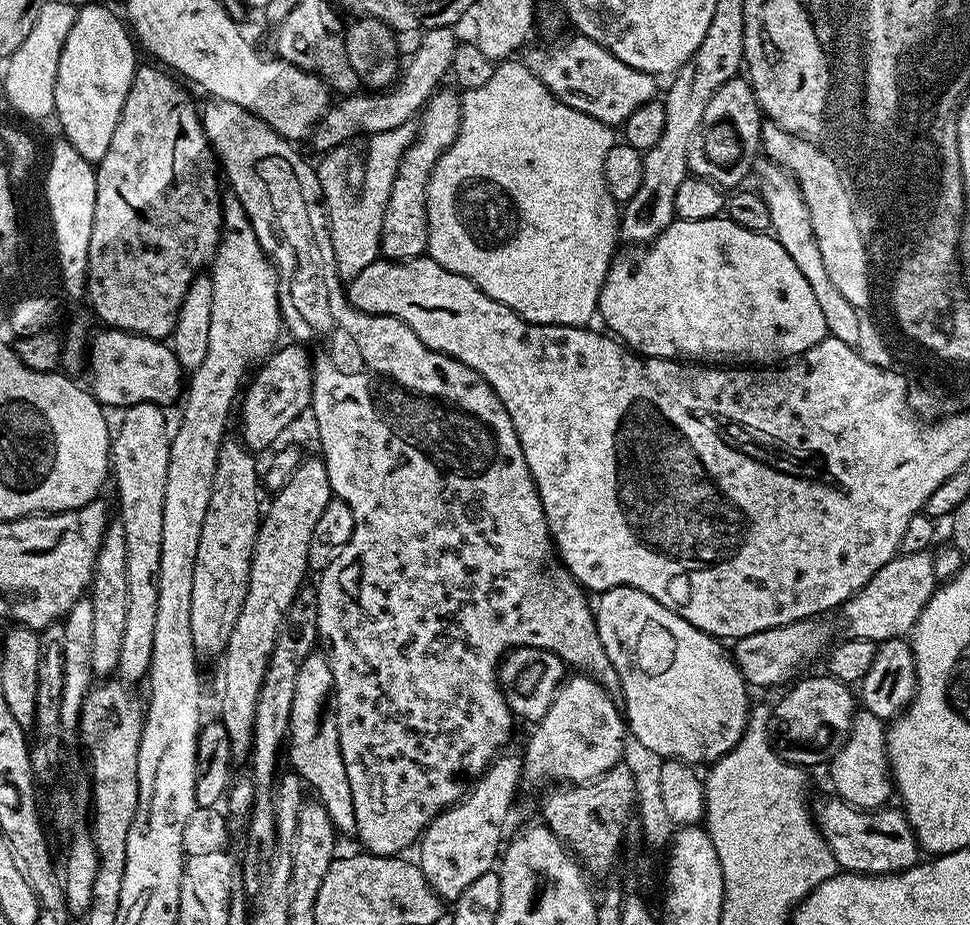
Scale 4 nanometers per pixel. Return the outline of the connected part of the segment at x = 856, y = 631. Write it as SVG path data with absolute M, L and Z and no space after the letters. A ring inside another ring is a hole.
M931 551L905 556L897 554L842 606L844 628L848 631L845 633L851 638L866 638L877 642L907 637L937 587Z

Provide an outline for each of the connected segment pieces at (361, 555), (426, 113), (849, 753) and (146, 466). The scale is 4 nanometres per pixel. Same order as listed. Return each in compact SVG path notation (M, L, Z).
M212 98L212 99L209 99L209 100L208 100L208 101L207 101L207 102L208 102L208 103L209 103L209 104L208 104L208 105L206 105L206 106L205 106L205 108L204 108L204 105L203 105L203 108L202 108L202 111L201 111L201 112L200 112L200 121L201 121L201 122L202 122L202 126L203 126L203 127L204 127L204 133L205 133L205 134L206 134L206 138L207 138L207 139L208 139L208 144L209 144L209 146L211 146L211 148L212 148L212 151L213 151L213 153L214 153L214 155L215 155L215 157L216 157L216 159L217 159L217 161L219 161L219 163L220 163L220 164L221 164L221 165L222 165L222 172L223 172L223 175L224 175L224 176L225 176L225 177L226 177L226 180L227 180L227 176L226 176L226 175L228 175L228 180L229 180L229 182L230 182L230 183L232 183L232 188L230 188L230 192L231 192L231 195L234 195L234 196L236 196L236 197L237 197L237 198L238 198L238 202L242 202L242 208L243 208L243 209L244 209L244 210L246 210L246 214L247 214L247 215L248 215L248 217L250 217L250 219L251 219L251 220L252 220L252 225L253 225L253 226L254 226L254 234L255 234L255 235L256 235L256 237L257 237L257 238L258 238L258 242L259 242L259 243L260 243L260 249L262 249L262 250L263 250L263 251L264 251L264 252L265 252L265 253L266 253L266 255L267 255L267 256L268 256L268 259L269 259L269 260L271 260L271 261L272 261L272 264L273 264L273 265L274 265L274 267L276 267L276 281L277 281L277 282L278 282L278 302L279 302L279 303L280 303L280 318L281 318L281 321L282 321L282 324L283 324L283 327L284 327L284 328L285 328L285 329L287 329L287 331L288 331L288 328L289 328L289 330L290 330L290 331L292 331L292 336L291 336L291 339L292 339L292 340L293 340L293 341L296 341L296 342L309 342L309 341L308 341L308 340L312 340L312 339L316 339L316 340L321 340L321 342L322 342L322 343L324 343L324 344L328 344L328 345L326 345L326 346L325 346L325 348L320 348L320 349L318 349L318 350L317 350L317 352L314 352L314 359L313 359L313 361L312 361L312 402L311 402L311 405L310 405L310 416L313 416L313 418L314 418L314 419L316 419L316 432L317 432L317 434L318 434L318 435L320 435L320 452L321 452L321 453L320 453L320 452L319 452L319 455L320 455L320 456L321 456L321 457L322 457L322 459L323 459L323 462L324 462L324 465L325 465L325 466L326 466L326 474L330 474L330 486L331 486L331 487L332 487L332 495L333 495L333 497L335 497L335 499L337 499L337 500L344 500L344 501L346 501L346 503L348 503L348 505L349 505L349 506L350 506L350 510L351 510L351 511L352 511L352 513L353 513L353 514L354 514L354 530L353 530L353 531L352 531L352 533L351 533L351 534L350 534L350 542L346 542L346 546L345 546L345 547L344 547L344 549L343 549L343 550L342 550L342 551L341 551L341 552L340 552L340 553L339 553L339 554L338 554L338 558L334 558L334 562L330 562L330 566L326 566L326 567L325 567L325 568L324 568L324 571L323 571L323 572L321 572L321 573L319 573L319 576L318 576L318 580L320 580L320 584L319 584L319 583L317 583L317 584L316 584L316 585L315 585L315 590L316 590L316 601L317 601L317 602L318 602L318 630L319 630L319 631L320 631L320 634L319 634L319 639L320 639L320 640L321 640L321 641L322 641L322 644L323 644L323 647L324 647L324 644L325 644L325 646L326 646L326 647L328 647L328 649L326 649L326 655L327 655L327 657L328 657L328 659L329 659L329 661L328 661L328 665L329 665L329 666L330 666L330 674L334 674L334 686L333 686L333 687L332 687L332 691L333 691L333 693L334 693L334 711L335 711L335 713L336 713L336 725L337 725L337 726L338 726L338 746L339 746L339 747L340 747L340 749L341 749L341 750L342 750L342 762L343 762L343 763L344 763L344 765L345 765L345 766L346 766L346 778L350 778L350 794L351 794L351 795L352 795L352 801L353 801L353 802L354 802L354 818L355 818L355 819L356 819L356 831L355 831L355 835L356 835L356 836L357 836L357 837L359 837L359 836L360 836L360 840L361 840L361 842L362 842L362 843L364 843L364 844L365 844L365 846L366 846L366 847L368 847L368 848L365 848L365 849L367 849L367 851L368 851L368 852L369 852L369 853L371 853L371 855L373 855L373 856L400 856L400 855L401 855L401 854L404 854L404 853L407 853L407 852L404 852L404 851L406 851L406 850L407 850L407 848L408 848L408 847L410 847L410 846L411 846L411 844L412 844L412 847L413 847L413 845L415 845L415 844L416 844L416 843L417 843L417 841L419 841L419 839L420 839L420 837L421 837L421 836L423 836L423 835L424 835L424 832L425 832L425 830L427 830L427 828L428 828L428 824L429 824L429 823L430 823L430 821L431 821L431 820L433 820L433 819L434 819L434 818L435 818L435 816L437 816L437 815L438 815L438 813L439 813L439 812L440 812L440 811L441 811L441 810L443 810L443 809L444 809L444 808L449 808L449 806L451 806L451 805L452 805L452 804L457 804L457 803L458 803L458 802L459 802L459 801L460 801L460 799L462 799L462 798L463 798L463 796L464 796L464 794L465 794L465 792L467 792L467 791L469 791L469 788L470 788L470 782L472 782L472 781L475 781L475 780L476 780L476 779L477 779L477 778L478 778L478 777L480 777L480 775L481 775L481 774L482 774L482 773L484 773L484 772L485 772L485 770L487 770L487 769L488 769L488 766L489 766L489 764L491 764L491 763L492 763L492 761L493 761L493 760L495 760L495 759L496 759L496 757L497 757L497 756L499 756L499 755L501 755L501 753L503 753L503 752L504 752L504 751L505 751L505 749L507 749L507 748L504 748L504 747L506 747L506 746L507 746L507 744L508 744L508 739L510 739L510 738L511 738L511 736L512 736L512 722L514 722L514 715L513 715L513 713L512 713L512 710L511 710L511 708L510 708L510 706L509 706L509 705L508 705L508 700L507 700L507 699L506 699L506 697L505 697L505 696L504 696L504 689L503 689L503 688L501 688L501 687L500 687L500 681L499 681L499 679L498 679L498 669L499 669L499 667L500 667L500 662L501 662L501 660L503 660L503 659L504 659L504 657L505 657L505 655L506 655L506 653L508 653L508 652L510 652L510 651L511 651L511 650L512 650L512 649L513 649L513 648L545 648L545 650L547 650L547 651L548 651L548 652L553 652L553 653L554 653L554 654L558 654L558 655L559 655L559 656L560 656L560 657L561 657L561 658L562 658L562 659L563 659L563 660L564 660L564 663L565 663L565 665L568 665L568 666L571 666L571 667L572 667L572 664L573 664L573 666L574 666L574 667L576 667L576 668L573 668L573 669L576 669L576 670L579 670L579 671L580 671L580 672L581 672L581 673L584 673L584 674L589 674L589 675L592 675L592 676L593 676L593 677L596 677L596 678L597 678L597 679L598 679L598 680L600 680L600 681L602 681L602 682L608 682L608 679L609 679L609 680L610 680L610 681L611 681L611 680L612 680L612 679L613 679L613 677L615 677L615 674L616 674L616 671L615 671L615 670L614 670L614 666L613 666L613 665L612 665L612 663L611 663L611 662L610 662L610 658L609 658L609 657L608 657L608 655L607 655L607 654L606 654L606 650L605 650L605 649L604 649L604 647L603 647L603 646L602 646L602 638L598 638L598 626L597 626L597 625L596 625L596 613L595 613L595 611L594 611L594 608L593 608L593 605L592 605L592 604L591 604L591 603L590 603L590 600L589 600L589 604L588 604L588 599L590 599L590 596L589 596L589 593L588 593L588 592L587 592L587 591L585 591L585 589L583 589L583 588L581 588L581 587L580 587L580 584L579 584L579 583L578 583L578 581L576 581L576 579L575 579L575 578L573 578L573 576L572 576L572 575L570 575L570 573L569 573L569 572L568 572L568 569L567 569L567 568L565 568L565 567L563 567L563 566L555 566L555 567L556 567L556 568L552 568L552 569L548 569L548 559L550 559L550 558L551 558L551 556L552 556L552 559L553 559L553 556L554 556L554 541L553 541L553 538L552 538L552 533L551 533L551 532L549 532L549 530L548 530L548 519L547 519L547 518L546 518L546 514L545 514L545 513L544 513L544 507L543 507L543 506L542 506L542 502L541 502L541 501L540 501L540 494L539 494L539 492L538 492L538 490L537 490L537 489L536 489L536 482L535 482L535 480L534 480L534 478L533 478L533 477L532 477L532 474L531 474L531 472L530 472L530 470L529 470L529 469L528 469L528 463L527 463L527 462L526 462L526 454L525 454L525 453L524 453L524 451L523 451L523 450L522 450L522 446L521 446L521 445L520 445L520 443L519 443L519 442L518 442L518 434L517 434L517 433L516 433L516 431L515 431L515 430L514 430L514 422L510 422L510 414L506 414L506 406L505 406L505 405L504 405L504 404L503 404L503 402L502 402L502 401L501 401L501 400L500 400L500 399L499 399L499 398L498 398L498 394L497 394L497 393L496 393L496 392L495 392L495 390L494 390L494 389L493 389L493 388L492 388L492 387L491 387L491 386L490 386L490 385L489 385L489 384L488 384L488 383L486 383L486 382L485 382L485 381L484 381L484 380L483 380L483 379L482 379L482 377L480 377L480 376L479 376L479 375L478 375L478 374L477 374L477 372L475 372L475 370L473 370L473 369L472 369L472 368L471 368L471 367L470 367L470 366L466 366L466 365L465 365L465 364L464 364L464 363L462 363L462 361L460 361L460 360L455 360L455 358L454 358L454 357L452 357L452 356L447 356L447 354L445 354L445 353L444 353L444 352L435 352L435 350L433 350L433 349L432 349L432 348L431 348L431 347L430 347L430 346L426 346L426 342L422 342L422 338L418 338L418 334L414 334L414 330L410 330L410 326L406 326L406 322L402 322L402 321L401 321L401 320L399 320L399 319L398 319L398 318L394 318L394 317L393 317L393 316L371 316L371 314L370 314L370 313L369 313L369 312L360 312L360 311L358 311L358 309L357 309L357 308L353 308L353 306L352 306L352 304L351 304L351 303L350 303L350 302L349 302L349 301L348 301L348 293L347 293L347 291L346 291L346 288L345 288L345 285L344 285L344 284L343 284L343 283L342 283L342 277L341 277L341 275L340 275L340 273L339 273L339 272L337 272L337 270L336 270L336 259L335 259L335 258L334 258L334 246L333 246L333 245L332 245L332 230L331 230L331 227L330 227L330 225L329 225L329 223L328 223L328 209L327 209L327 207L326 207L326 205L325 205L325 203L324 203L324 192L323 192L323 191L322 191L322 189L320 189L320 178L319 178L319 175L318 175L318 172L317 172L317 169L316 169L316 168L315 168L315 167L313 167L313 165L312 165L312 168L311 168L311 166L310 166L310 165L308 165L308 164L307 164L307 162L306 162L306 161L304 161L304 160L303 160L303 158L302 158L302 157L300 157L300 156L299 156L299 154L298 154L298 153L296 153L296 148L297 148L297 145L296 145L296 144L295 144L295 143L293 143L293 141L290 141L290 140L286 140L286 139L284 139L284 137L282 137L282 136L279 136L279 135L278 135L278 134L277 134L277 133L276 133L276 131L274 131L274 129L273 129L273 128L269 128L269 127L268 127L268 125L267 125L267 124L265 124L265 123L264 123L264 121L263 121L263 120L259 120L259 118L257 118L257 117L256 117L256 116L254 116L254 115L252 115L252 113L251 113L251 112L247 112L247 111L246 111L246 110L245 110L245 108L243 108L243 107L242 107L242 106L238 106L238 105L237 105L237 104L235 104L235 103L234 103L234 102L226 102L226 101L225 101L225 100L218 100L218 99L215 99L215 98Z
M444 91L433 92L419 113L420 133L417 134L416 141L405 150L400 165L397 168L395 165L394 175L388 185L380 251L389 260L415 260L428 251L428 180L432 177L437 160L456 141L456 135L460 133L461 97Z
M857 711L852 717L852 728L842 747L833 751L827 761L828 780L839 799L861 810L885 807L894 796L892 766L888 763L888 734L886 722L878 714Z
M135 404L129 408L123 409L120 420L120 429L115 429L114 435L110 440L110 476L114 481L116 479L116 496L120 499L120 516L118 523L126 534L126 583L127 583L127 601L126 601L126 631L122 637L122 654L118 654L118 666L115 675L121 681L133 682L132 680L143 681L148 674L148 667L154 654L154 630L156 629L156 619L158 615L158 570L162 570L162 510L166 502L166 474L170 466L170 424L164 417L165 409L157 404Z

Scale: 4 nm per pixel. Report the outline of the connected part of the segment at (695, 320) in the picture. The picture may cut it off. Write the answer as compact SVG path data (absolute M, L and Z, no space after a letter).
M727 218L715 220L681 220L672 221L658 239L652 241L632 260L628 252L621 251L613 259L612 265L604 274L604 285L598 293L598 316L608 323L607 331L615 334L631 351L641 356L656 356L660 360L679 360L681 362L703 362L708 366L776 366L781 362L791 361L800 356L806 349L814 347L820 340L828 336L826 318L822 318L822 310L818 310L818 302L814 298L814 290L810 290L810 282L802 278L802 270L794 266L790 254L776 241L775 235L762 232L751 232Z

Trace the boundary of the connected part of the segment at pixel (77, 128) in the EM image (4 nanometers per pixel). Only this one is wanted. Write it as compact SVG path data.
M96 2L88 3L86 7L77 11L76 17L74 18L74 26L70 26L70 34L66 34L64 45L60 51L60 57L58 58L56 85L54 86L54 94L52 95L54 116L55 119L60 119L60 128L64 131L61 132L63 139L68 140L70 146L74 146L74 150L78 150L78 154L82 154L82 158L89 160L93 166L99 164L102 158L106 158L106 150L110 150L110 138L114 138L114 126L118 126L120 115L122 114L122 106L126 106L126 94L130 94L132 79L138 67L138 61L136 61L136 52L138 53L138 48L134 43L133 33L130 31L129 25L125 23L121 17L120 20L110 9L103 8L102 5L96 4Z

